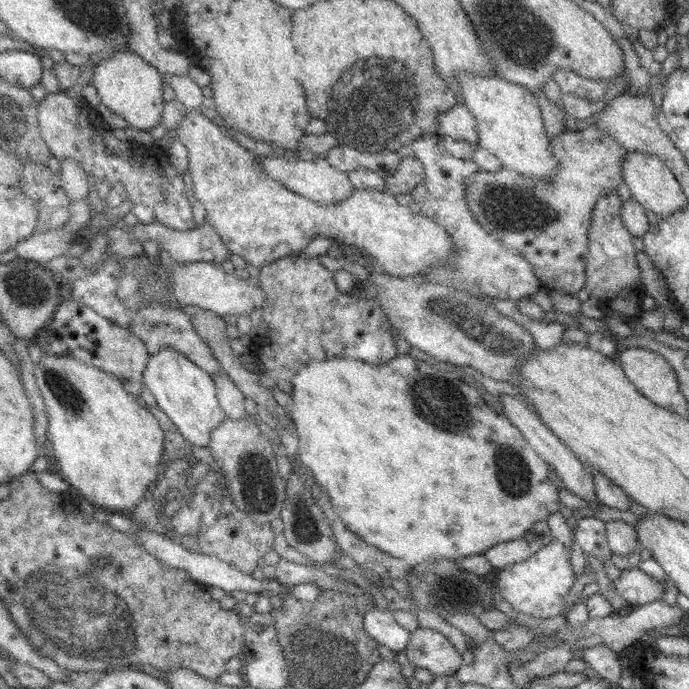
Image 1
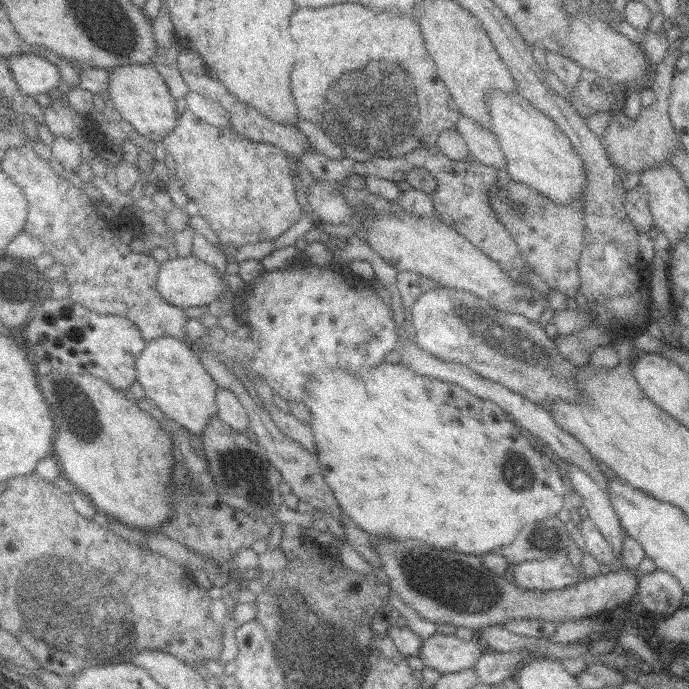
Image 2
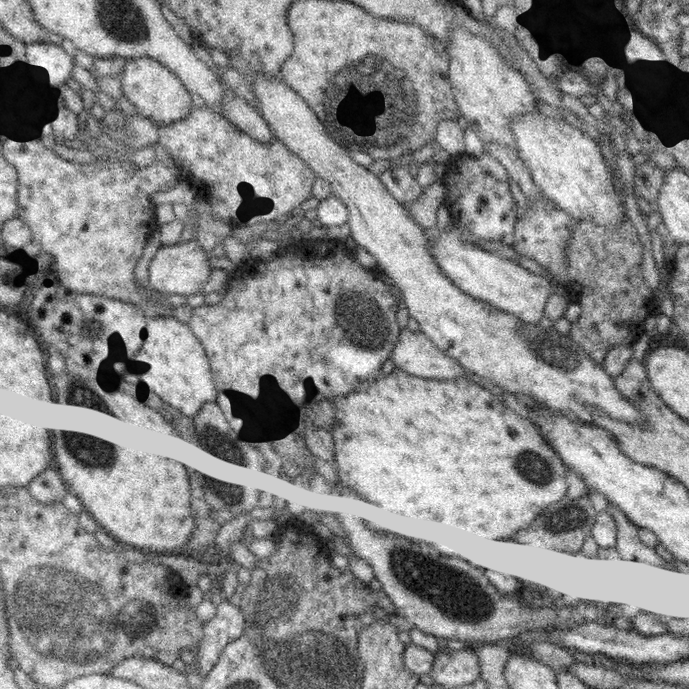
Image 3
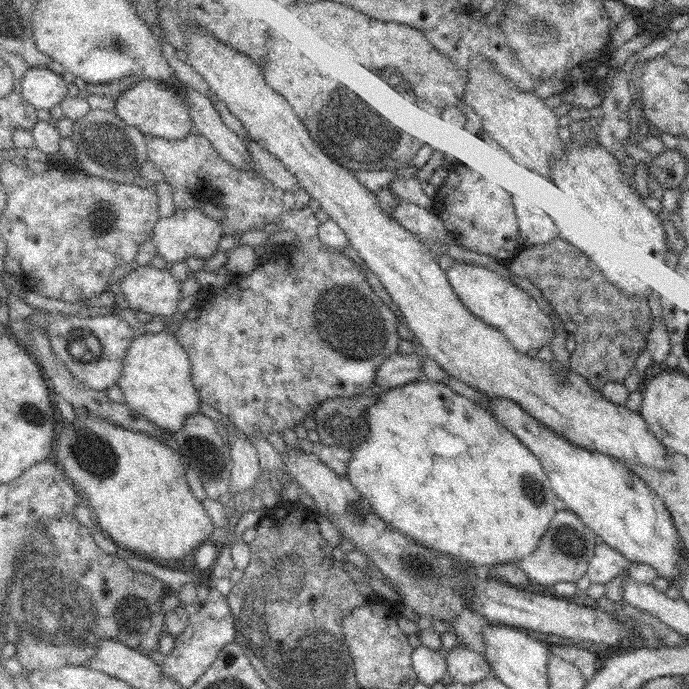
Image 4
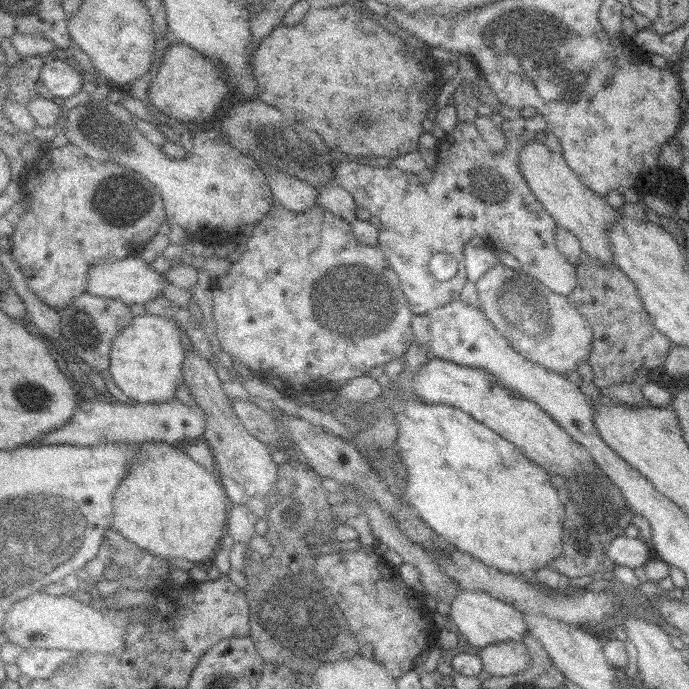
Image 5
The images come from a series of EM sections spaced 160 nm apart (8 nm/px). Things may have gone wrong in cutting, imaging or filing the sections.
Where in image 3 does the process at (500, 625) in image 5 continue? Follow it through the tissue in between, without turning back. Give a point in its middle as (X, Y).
(534, 686)

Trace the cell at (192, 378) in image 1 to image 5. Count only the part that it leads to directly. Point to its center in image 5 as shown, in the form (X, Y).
(148, 365)

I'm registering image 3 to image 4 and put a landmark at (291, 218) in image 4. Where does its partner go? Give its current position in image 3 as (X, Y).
(299, 201)

